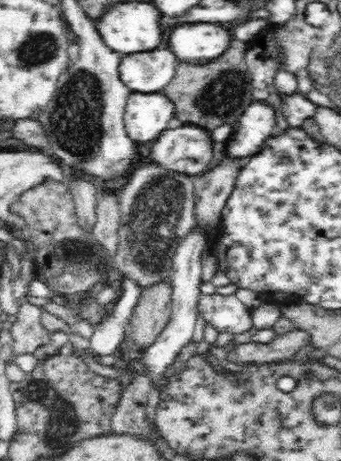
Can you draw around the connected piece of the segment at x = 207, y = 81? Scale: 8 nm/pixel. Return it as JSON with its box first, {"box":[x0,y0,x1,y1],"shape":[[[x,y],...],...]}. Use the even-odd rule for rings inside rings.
{"box":[160,40,253,133],"shape":[[[232,40],[216,59],[204,65],[177,62],[174,78],[160,93],[172,101],[178,120],[210,133],[222,125],[232,126],[253,105],[251,77],[244,61],[246,47],[247,42]]]}

